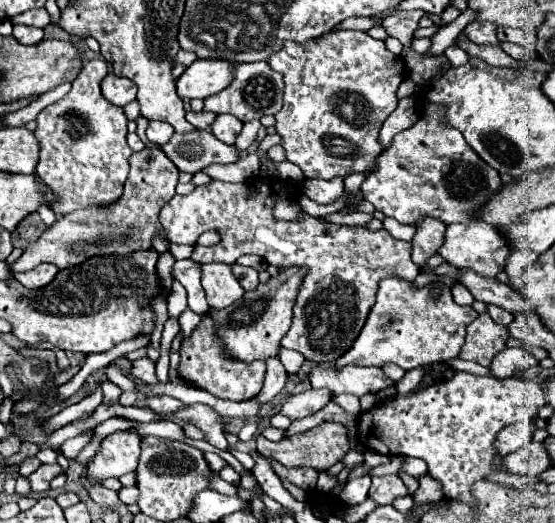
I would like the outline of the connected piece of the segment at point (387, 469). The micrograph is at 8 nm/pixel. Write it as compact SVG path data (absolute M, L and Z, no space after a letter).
M392 457L390 463L368 469L368 475L370 475L370 477L374 477L374 475L394 475L394 473L398 473L398 471L400 471L400 459L398 459L398 457Z

